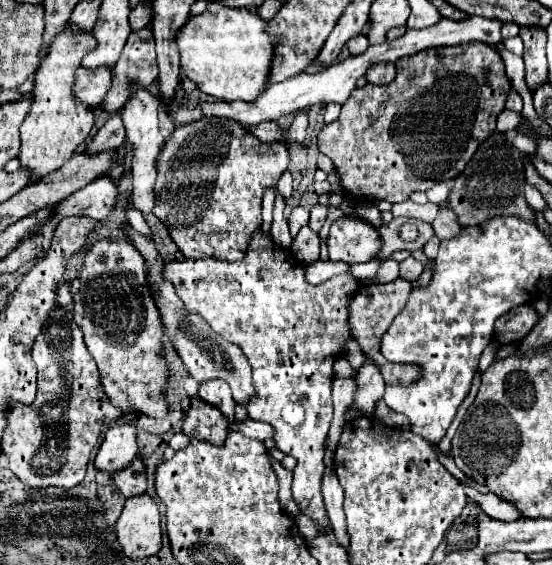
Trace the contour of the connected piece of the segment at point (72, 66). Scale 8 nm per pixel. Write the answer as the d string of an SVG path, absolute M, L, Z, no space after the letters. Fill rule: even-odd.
M72 25L64 27L64 33L52 41L48 53L44 53L44 61L40 61L36 69L36 81L32 91L32 109L24 123L20 125L20 165L32 171L32 181L60 169L68 157L72 157L74 149L88 137L94 125L94 109L74 99L74 73L84 59L84 53L92 49L96 41L92 41L92 31L76 33Z

